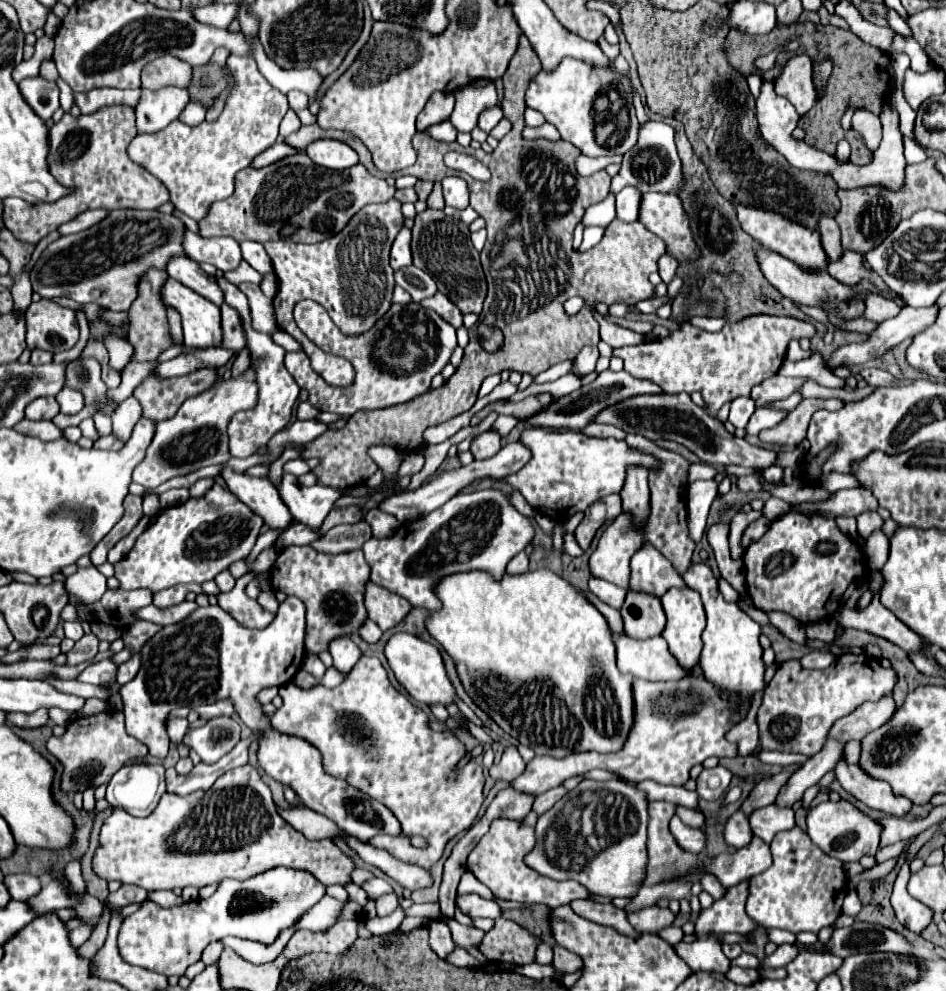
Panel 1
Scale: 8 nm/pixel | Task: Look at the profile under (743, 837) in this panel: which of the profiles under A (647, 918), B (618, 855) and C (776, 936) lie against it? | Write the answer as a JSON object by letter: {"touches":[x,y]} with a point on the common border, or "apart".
{"A":"apart","B":"apart","C":"apart"}

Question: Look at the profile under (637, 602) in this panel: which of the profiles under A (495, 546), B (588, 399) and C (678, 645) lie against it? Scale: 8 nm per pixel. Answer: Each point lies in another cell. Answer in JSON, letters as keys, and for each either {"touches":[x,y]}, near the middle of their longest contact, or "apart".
{"A":"apart","B":"apart","C":{"touches":[665,616]}}

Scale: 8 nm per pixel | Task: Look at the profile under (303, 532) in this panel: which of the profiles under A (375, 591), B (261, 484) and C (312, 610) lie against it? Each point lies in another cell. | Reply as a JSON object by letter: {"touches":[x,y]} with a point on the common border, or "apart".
{"A":"apart","B":{"touches":[287,528]},"C":{"touches":[296,545]}}

